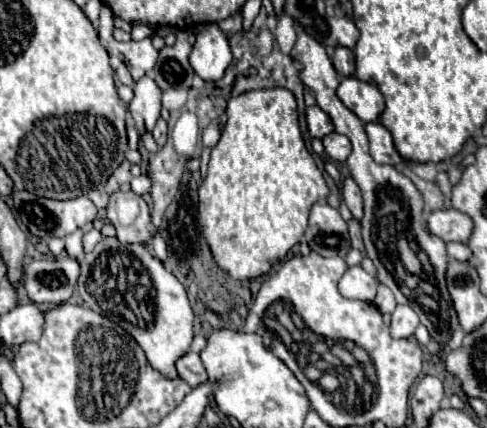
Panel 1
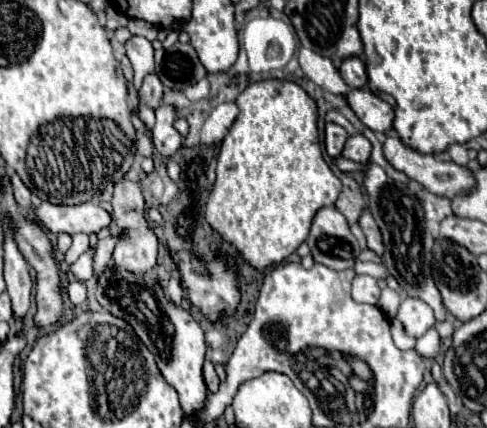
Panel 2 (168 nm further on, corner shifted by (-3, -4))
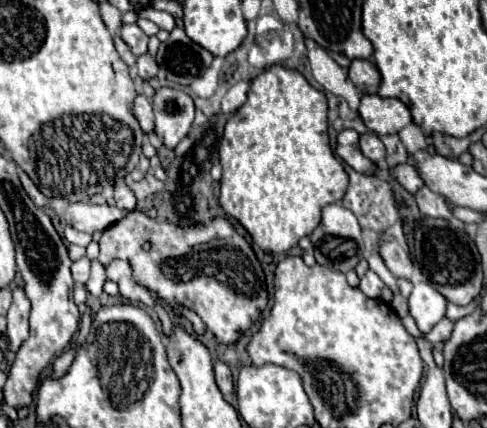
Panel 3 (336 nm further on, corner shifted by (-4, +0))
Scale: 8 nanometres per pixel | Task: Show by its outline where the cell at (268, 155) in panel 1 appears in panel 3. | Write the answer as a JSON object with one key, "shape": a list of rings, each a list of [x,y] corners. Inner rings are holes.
{"shape":[[[272,65],[252,79],[246,103],[228,119],[220,145],[220,197],[218,203],[226,215],[234,217],[266,253],[286,253],[302,237],[310,235],[320,223],[324,205],[340,201],[348,187],[348,175],[336,159],[326,121],[326,95],[314,89],[298,71]]]}

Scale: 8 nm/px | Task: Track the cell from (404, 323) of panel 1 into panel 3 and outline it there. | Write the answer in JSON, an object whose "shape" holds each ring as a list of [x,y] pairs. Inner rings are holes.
{"shape":[[[418,283],[414,285],[408,297],[408,309],[418,329],[422,333],[428,333],[444,317],[446,299],[436,289],[432,289],[428,283]]]}

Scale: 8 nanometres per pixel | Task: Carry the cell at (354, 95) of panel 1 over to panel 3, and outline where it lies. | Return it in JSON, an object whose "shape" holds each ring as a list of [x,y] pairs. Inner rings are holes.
{"shape":[[[362,95],[358,113],[364,125],[378,135],[398,133],[412,123],[408,107],[400,99],[384,99],[380,95]]]}

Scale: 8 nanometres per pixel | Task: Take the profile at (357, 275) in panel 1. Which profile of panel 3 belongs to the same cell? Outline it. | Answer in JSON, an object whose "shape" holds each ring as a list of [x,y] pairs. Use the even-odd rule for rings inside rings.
{"shape":[[[366,271],[366,275],[360,279],[360,285],[358,285],[358,289],[366,297],[372,297],[372,299],[378,299],[380,297],[382,287],[384,287],[384,283],[380,281],[380,277],[374,271]]]}

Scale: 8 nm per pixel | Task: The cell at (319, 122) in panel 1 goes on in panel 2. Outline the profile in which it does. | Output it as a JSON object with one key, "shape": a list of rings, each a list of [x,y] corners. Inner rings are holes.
{"shape":[[[327,123],[327,129],[325,129],[325,149],[329,153],[329,157],[337,159],[341,157],[341,151],[343,151],[343,145],[347,141],[347,131],[335,123]]]}

